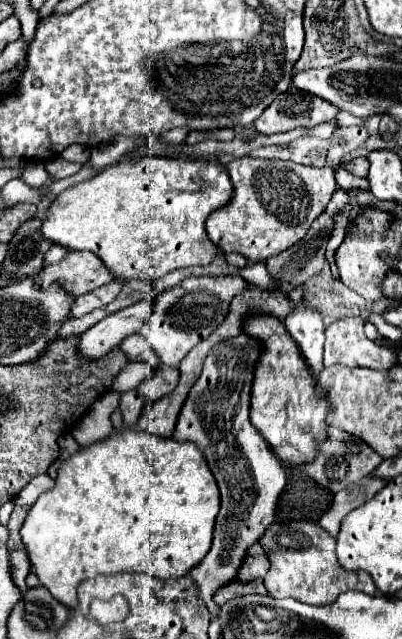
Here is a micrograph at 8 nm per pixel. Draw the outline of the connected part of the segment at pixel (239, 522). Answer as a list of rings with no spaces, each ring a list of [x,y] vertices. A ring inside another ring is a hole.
[[[244,334],[216,344],[206,356],[202,374],[190,388],[174,428],[174,440],[190,440],[204,452],[222,494],[222,508],[214,526],[212,548],[190,572],[192,580],[200,586],[200,596],[206,600],[212,618],[218,612],[218,606],[212,602],[212,594],[216,588],[236,578],[242,558],[246,556],[246,548],[256,544],[262,532],[274,522],[276,504],[286,486],[282,462],[270,454],[266,440],[256,432],[248,416],[252,368],[258,352],[260,342],[250,340],[250,336]]]

